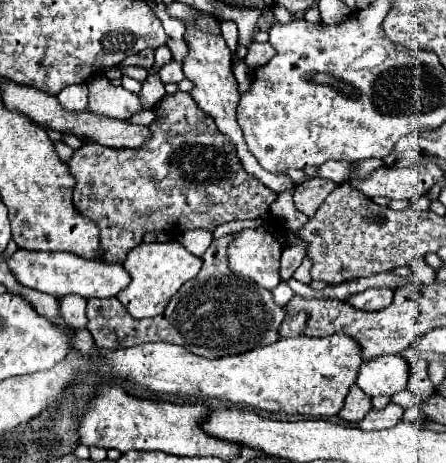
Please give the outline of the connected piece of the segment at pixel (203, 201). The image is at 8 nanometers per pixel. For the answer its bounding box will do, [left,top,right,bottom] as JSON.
[69,91,277,261]

